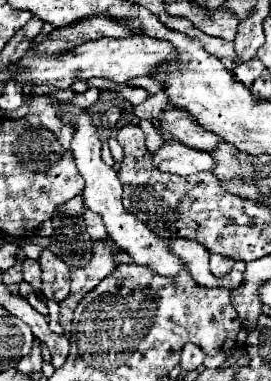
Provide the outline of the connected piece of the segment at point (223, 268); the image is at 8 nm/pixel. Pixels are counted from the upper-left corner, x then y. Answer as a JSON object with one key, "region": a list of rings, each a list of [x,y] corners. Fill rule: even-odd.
{"region":[[[217,254],[210,255],[210,271],[218,278],[224,277],[224,275],[230,273],[232,265],[234,265],[234,259],[226,259],[226,257],[222,257],[222,255]]]}

